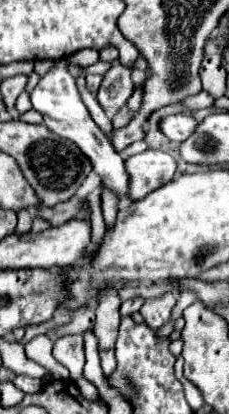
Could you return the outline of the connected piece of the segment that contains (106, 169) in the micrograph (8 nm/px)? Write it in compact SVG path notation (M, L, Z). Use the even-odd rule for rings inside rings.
M55 60L51 70L39 80L39 84L35 86L35 90L29 96L31 96L33 108L43 116L43 124L51 132L55 132L57 136L75 142L77 148L89 158L93 170L99 174L101 184L107 190L115 192L121 202L129 200L129 174L125 170L125 162L115 152L115 148L111 146L109 138L99 130L99 126L89 116L89 110L85 108L85 104L83 104L83 100L79 96L75 78L69 72L69 60Z

